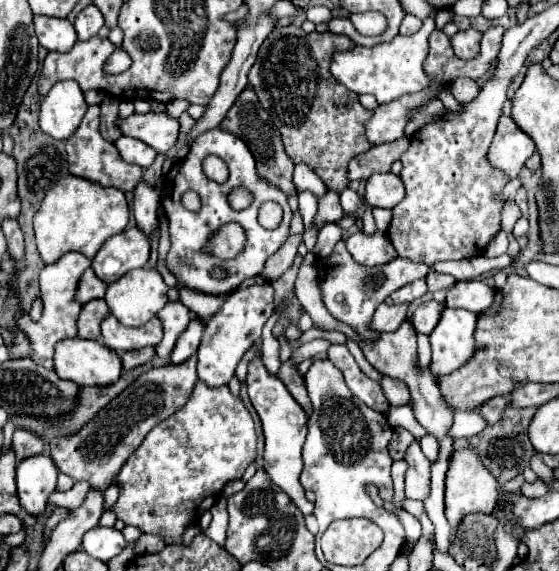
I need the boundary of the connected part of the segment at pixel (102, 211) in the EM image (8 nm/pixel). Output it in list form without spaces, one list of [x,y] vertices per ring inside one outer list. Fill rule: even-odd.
[[[67,174],[61,178],[41,202],[33,218],[37,248],[45,264],[57,262],[63,254],[75,250],[87,258],[93,258],[101,244],[113,234],[121,234],[129,222],[129,206],[125,194],[117,188],[105,188],[97,182]]]

